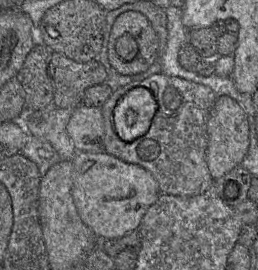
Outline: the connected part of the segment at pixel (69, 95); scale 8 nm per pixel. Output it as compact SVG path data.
M57 52L50 54L49 75L54 83L52 107L75 108L84 92L94 85L108 83L106 67L97 59L77 62Z

